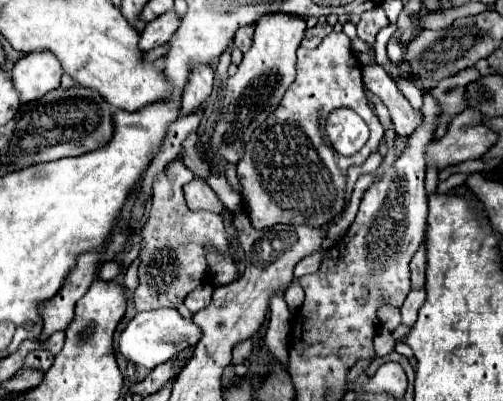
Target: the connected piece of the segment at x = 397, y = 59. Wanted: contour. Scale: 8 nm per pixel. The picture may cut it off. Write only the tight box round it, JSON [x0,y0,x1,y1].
[386,39,402,65]

